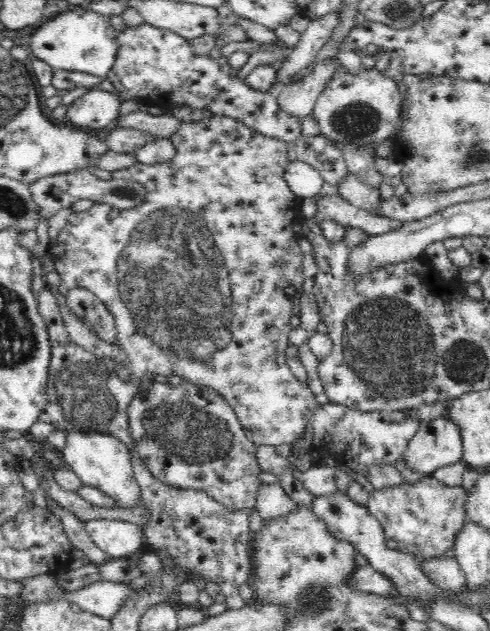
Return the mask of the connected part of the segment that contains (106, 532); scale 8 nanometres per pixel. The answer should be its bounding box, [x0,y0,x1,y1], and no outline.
[84,518,145,559]

